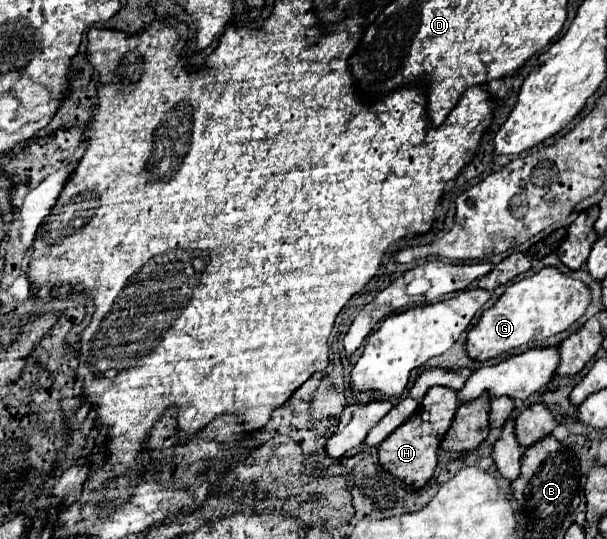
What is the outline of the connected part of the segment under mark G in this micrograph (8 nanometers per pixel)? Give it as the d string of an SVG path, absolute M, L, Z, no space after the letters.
M542 268L538 274L508 286L498 302L482 312L478 324L468 332L466 354L472 360L490 360L526 344L538 344L568 330L586 312L588 304L590 290L580 280L556 268Z

